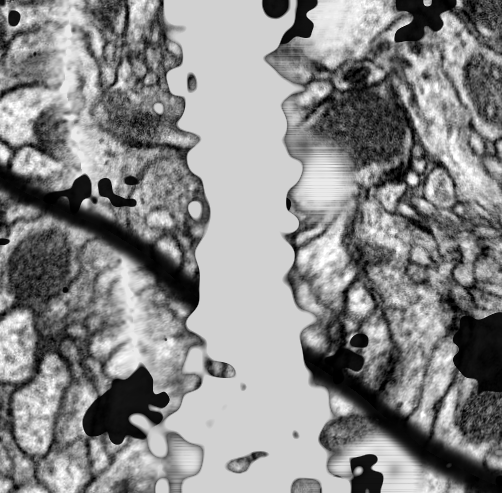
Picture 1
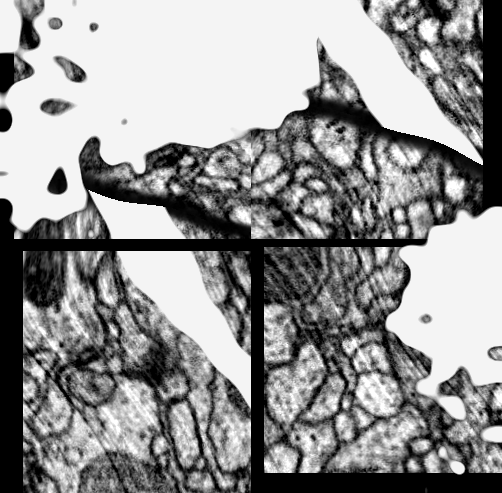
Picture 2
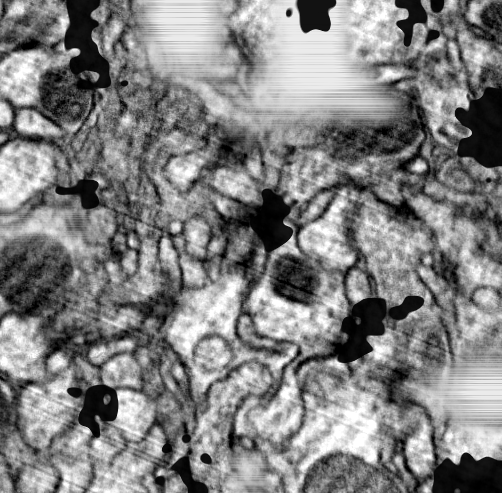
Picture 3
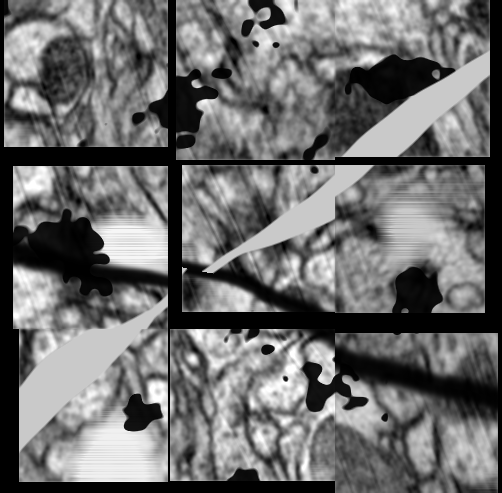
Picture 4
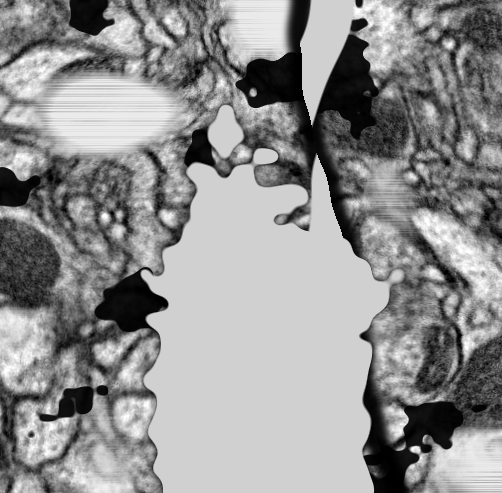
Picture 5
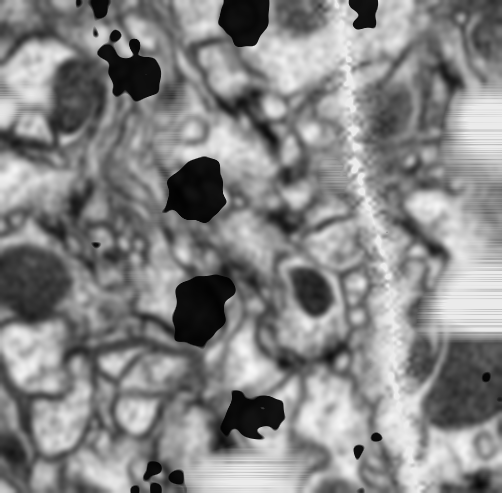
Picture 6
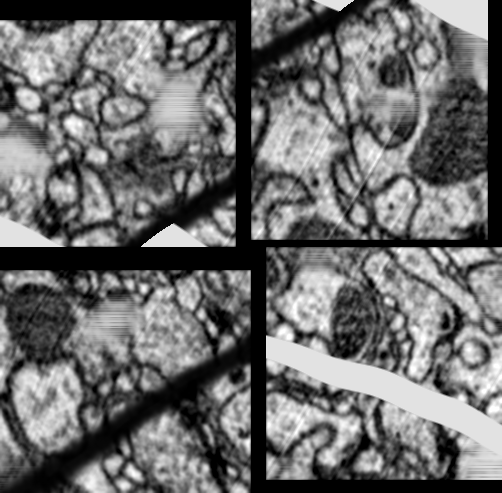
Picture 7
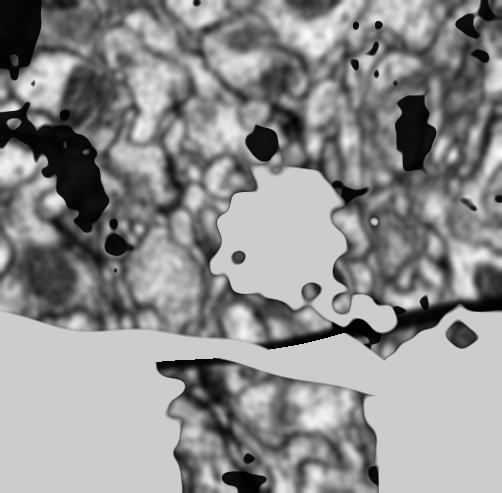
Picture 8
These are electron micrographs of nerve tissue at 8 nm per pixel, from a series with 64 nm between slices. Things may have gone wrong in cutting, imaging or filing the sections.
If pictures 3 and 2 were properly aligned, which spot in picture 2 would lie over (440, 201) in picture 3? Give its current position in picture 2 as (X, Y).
(212, 187)

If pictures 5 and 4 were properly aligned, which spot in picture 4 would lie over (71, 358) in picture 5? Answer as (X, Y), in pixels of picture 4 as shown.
(83, 317)

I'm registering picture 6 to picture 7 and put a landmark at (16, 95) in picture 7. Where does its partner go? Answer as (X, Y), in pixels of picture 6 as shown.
(265, 103)

